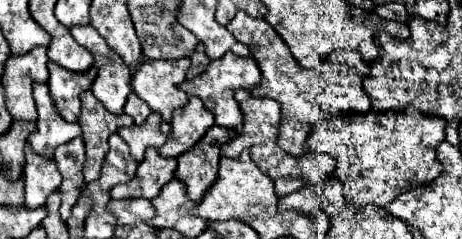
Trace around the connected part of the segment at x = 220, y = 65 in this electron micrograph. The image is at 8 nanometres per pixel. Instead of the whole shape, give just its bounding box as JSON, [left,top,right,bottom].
[182,54,260,130]

